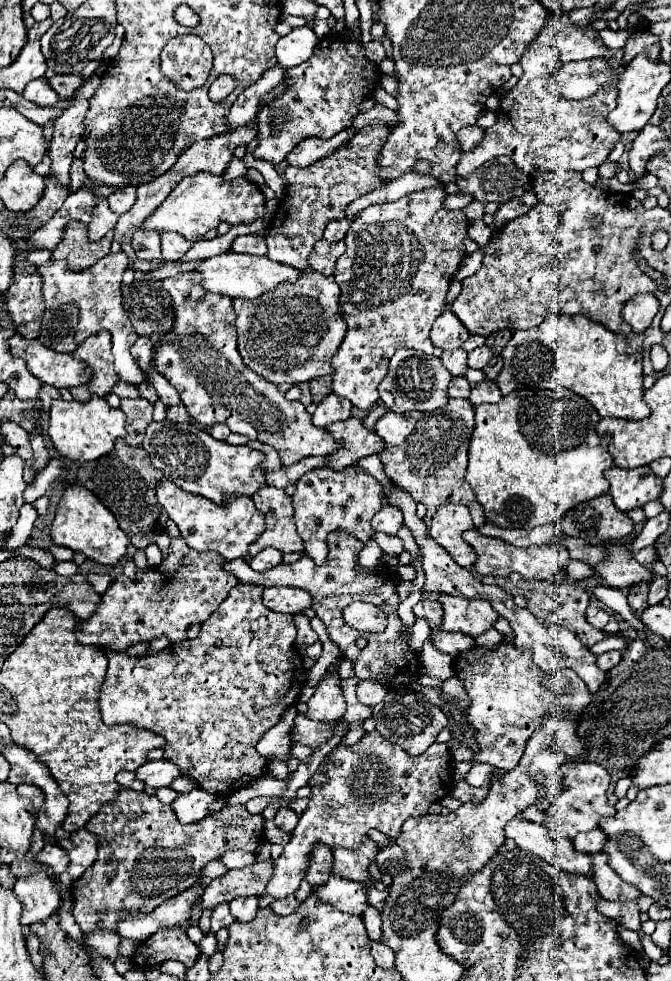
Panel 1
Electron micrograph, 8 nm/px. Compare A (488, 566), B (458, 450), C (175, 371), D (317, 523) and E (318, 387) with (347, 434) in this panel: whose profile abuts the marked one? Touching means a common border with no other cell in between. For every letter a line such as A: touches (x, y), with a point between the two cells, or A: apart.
A: apart
B: touches (381, 440)
C: touches (333, 440)
D: touches (339, 470)
E: apart

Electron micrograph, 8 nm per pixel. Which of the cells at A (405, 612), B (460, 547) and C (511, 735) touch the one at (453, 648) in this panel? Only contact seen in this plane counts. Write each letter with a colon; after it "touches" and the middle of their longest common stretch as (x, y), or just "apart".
A: apart
B: apart
C: touches (464, 650)

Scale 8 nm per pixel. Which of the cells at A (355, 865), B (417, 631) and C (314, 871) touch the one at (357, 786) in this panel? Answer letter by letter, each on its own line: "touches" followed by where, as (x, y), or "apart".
A: touches (350, 848)
B: apart
C: touches (312, 852)

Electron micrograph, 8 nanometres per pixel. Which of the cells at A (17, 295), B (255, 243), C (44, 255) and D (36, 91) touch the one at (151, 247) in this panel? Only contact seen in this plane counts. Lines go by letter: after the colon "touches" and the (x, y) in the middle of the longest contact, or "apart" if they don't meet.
A: apart
B: apart
C: apart
D: apart

